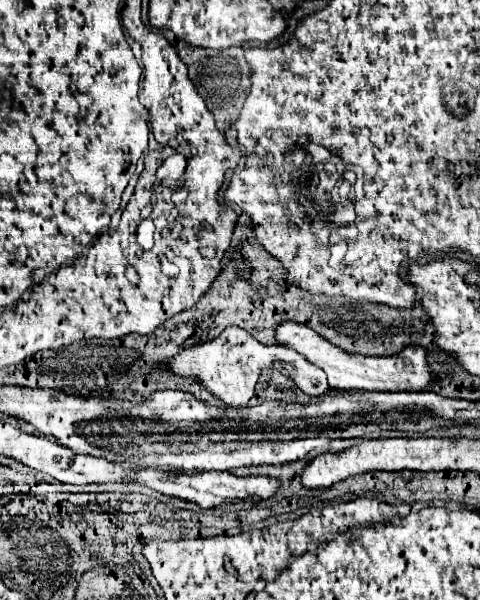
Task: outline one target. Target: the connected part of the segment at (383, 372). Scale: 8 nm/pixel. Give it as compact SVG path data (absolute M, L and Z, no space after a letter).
M280 324L276 328L276 340L296 352L304 354L314 366L320 366L328 374L328 382L332 388L338 390L406 390L406 392L420 392L432 382L430 366L426 362L426 350L422 346L406 346L400 354L382 356L382 358L368 358L368 356L354 356L344 354L338 346L330 344L328 340L320 338L312 328L304 324Z

